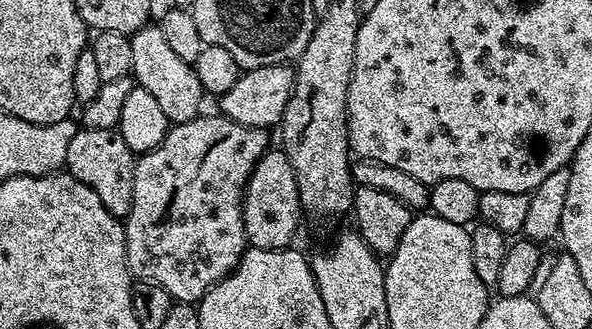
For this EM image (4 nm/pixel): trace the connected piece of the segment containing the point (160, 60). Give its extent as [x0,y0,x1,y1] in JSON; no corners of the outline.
[131,25,206,123]

